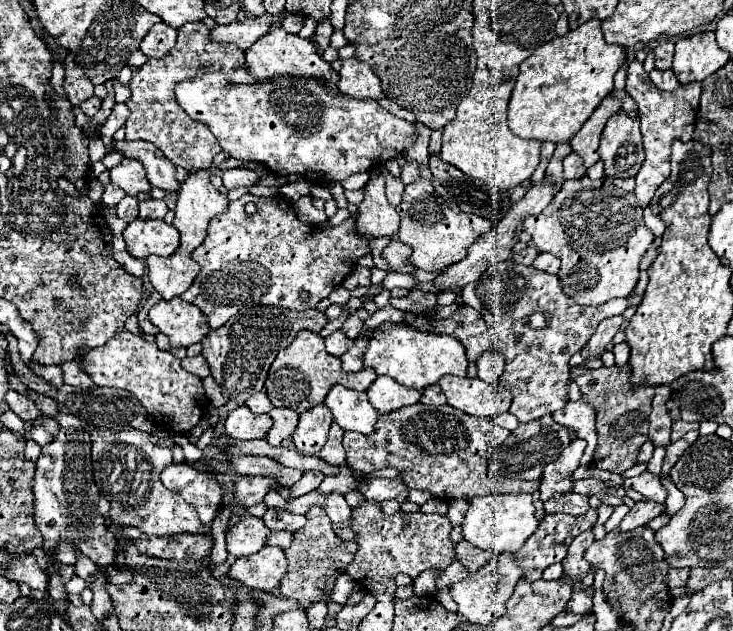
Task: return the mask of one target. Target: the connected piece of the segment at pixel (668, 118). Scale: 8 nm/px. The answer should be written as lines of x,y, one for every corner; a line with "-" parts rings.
632,60
628,64
626,92
638,102
638,108
640,108
640,132
642,132
642,144
644,144
644,152
646,152
642,168
636,174
636,188
634,188
634,194
636,194
636,198
638,198
642,208
648,206
648,202
652,200
654,192
658,190
658,186
670,176
672,142
674,140
688,142
692,138
694,124
696,124
696,114
698,114
698,104
700,104
700,90
702,88
700,88
698,82
692,82
692,84
686,84
686,86
678,86
678,90
672,90
672,92
656,90
652,80
644,72
642,62

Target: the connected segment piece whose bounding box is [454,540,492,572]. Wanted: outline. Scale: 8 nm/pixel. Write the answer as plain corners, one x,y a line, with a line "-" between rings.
462,540
460,544
456,544
456,546
454,546
454,552
456,552
458,562
460,562
466,570
472,570
472,572
478,570
482,564
486,564
486,562
492,558
490,552
480,550
480,548
468,544
466,540

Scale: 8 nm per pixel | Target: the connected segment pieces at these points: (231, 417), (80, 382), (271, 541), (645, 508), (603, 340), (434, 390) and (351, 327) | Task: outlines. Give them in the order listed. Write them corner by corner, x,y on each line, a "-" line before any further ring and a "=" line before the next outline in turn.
238,406
226,418
226,432
236,440
256,440
266,438
272,428
272,418
268,414
256,416
248,410
248,406
=
76,358
72,362
62,364
64,370
64,384
72,384
72,386
82,386
82,390
90,390
94,388
94,382
88,378
88,374
84,370
80,370
80,360
=
278,530
278,532
270,532
266,538
268,546
278,546
278,548
288,548
292,544
292,532
288,530
=
646,500
646,502
636,502
636,506
626,514
626,518
622,520
620,524
620,530
622,532
630,532
638,526
646,526
652,518
660,516
662,512
666,510
664,504
656,504
652,500
=
621,315
602,320
598,325
596,334
594,334
594,336
590,338
590,342
584,346
582,356
586,356
588,360
590,360
590,358
598,358
598,356
600,356
598,350
602,350
608,342
612,342
614,334
620,330
623,322
624,318
=
434,384
434,386
428,386
424,392
422,392
422,404
434,404
434,406
440,406
440,404
446,404
446,396
442,394
440,386
=
364,308
356,310
352,316
346,318
346,322
344,322
344,326
342,326
342,332
344,332
348,338
352,338
352,340
360,338
360,336
364,334
364,320
366,320
368,316
370,316
370,314
368,314

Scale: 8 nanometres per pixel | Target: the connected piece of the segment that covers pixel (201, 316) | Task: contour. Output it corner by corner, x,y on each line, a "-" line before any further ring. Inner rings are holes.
182,298
160,300
150,308
150,322
168,336
172,348
188,348
190,344
202,342
208,336
210,326
206,314
198,306
184,302

